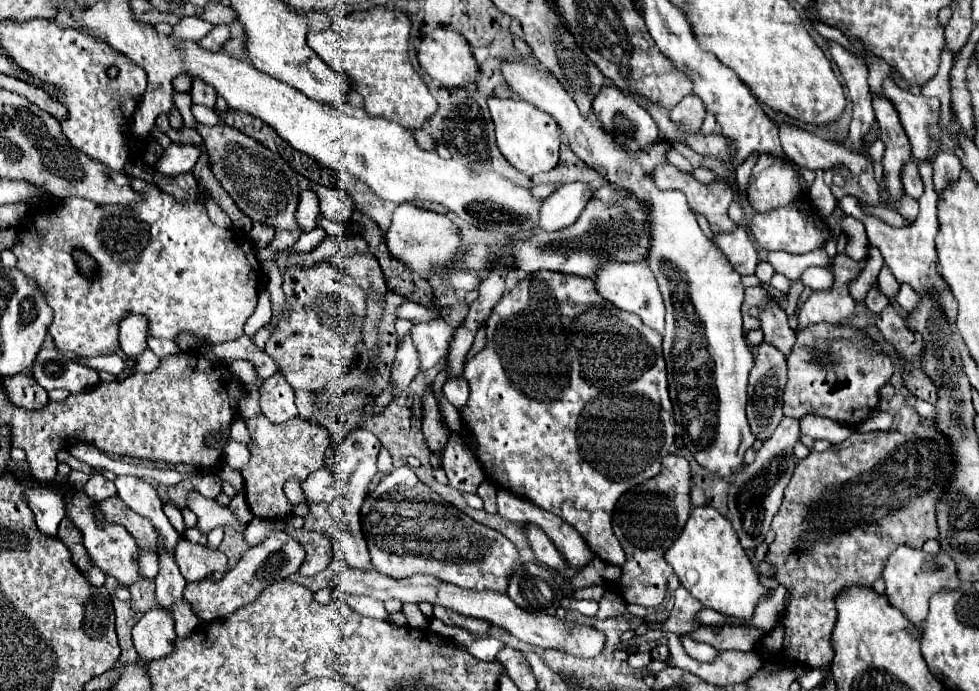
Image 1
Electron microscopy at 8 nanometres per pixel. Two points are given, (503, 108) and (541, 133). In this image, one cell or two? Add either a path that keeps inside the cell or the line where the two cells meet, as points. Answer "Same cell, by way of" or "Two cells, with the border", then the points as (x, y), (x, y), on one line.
Same cell, by way of (540, 134)

